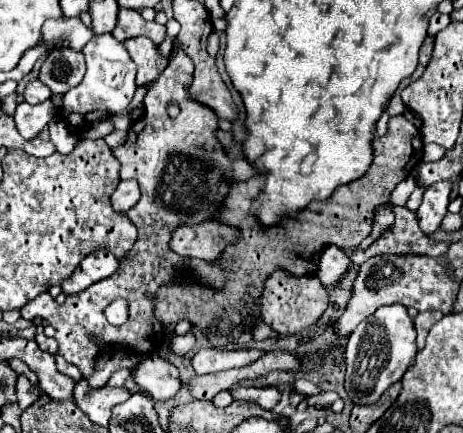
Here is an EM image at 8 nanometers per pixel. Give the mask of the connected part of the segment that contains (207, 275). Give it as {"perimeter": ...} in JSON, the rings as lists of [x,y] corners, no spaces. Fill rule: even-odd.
{"perimeter":[[[181,47],[173,49],[173,57],[171,57],[167,69],[159,75],[159,79],[149,87],[149,91],[145,95],[145,101],[143,101],[145,103],[145,113],[143,113],[143,117],[139,117],[137,121],[131,123],[127,141],[121,147],[113,149],[115,157],[121,161],[120,179],[137,179],[139,185],[141,185],[139,203],[127,211],[127,215],[131,217],[131,221],[139,229],[139,241],[133,245],[131,253],[127,253],[127,257],[119,263],[117,273],[113,277],[109,277],[109,279],[97,281],[95,285],[91,285],[89,289],[85,289],[85,291],[77,293],[77,295],[69,295],[63,305],[57,305],[50,293],[43,293],[43,295],[35,297],[33,301],[29,301],[21,309],[21,317],[25,317],[25,319],[41,317],[41,319],[47,319],[57,329],[55,339],[59,343],[59,355],[63,355],[69,363],[77,365],[85,377],[95,373],[95,363],[97,363],[97,355],[99,355],[99,345],[93,339],[97,339],[97,341],[101,341],[105,345],[127,347],[127,349],[137,351],[141,355],[143,353],[151,353],[151,351],[157,349],[157,345],[161,345],[165,329],[163,329],[163,323],[157,321],[157,317],[155,317],[155,301],[145,297],[145,293],[155,293],[161,285],[173,285],[173,283],[179,283],[179,281],[191,281],[191,283],[197,283],[197,285],[203,285],[203,287],[223,289],[227,279],[229,279],[227,269],[223,269],[219,263],[215,263],[215,261],[199,261],[199,259],[193,259],[193,257],[179,257],[169,247],[171,235],[179,225],[201,223],[201,221],[207,221],[207,219],[211,221],[215,217],[215,211],[221,207],[221,201],[225,201],[225,197],[227,197],[227,193],[229,193],[229,189],[233,185],[223,175],[225,167],[233,165],[233,159],[225,153],[223,145],[217,139],[219,117],[217,117],[217,113],[213,113],[211,107],[191,99],[189,87],[191,87],[191,81],[193,81],[193,71],[195,71],[193,59]],[[169,101],[175,101],[179,105],[179,109],[181,109],[181,113],[175,119],[169,117],[169,107],[167,107]],[[119,297],[123,297],[129,303],[129,317],[127,317],[125,325],[115,327],[115,325],[111,325],[107,321],[105,307],[111,301],[119,299]],[[153,329],[155,329],[155,347],[141,347],[143,341],[151,341]]]}

